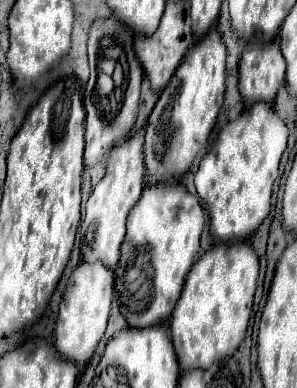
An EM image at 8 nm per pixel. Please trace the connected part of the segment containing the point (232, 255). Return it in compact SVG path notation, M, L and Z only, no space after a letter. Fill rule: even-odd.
M249 243L215 245L211 251L203 253L199 261L191 267L191 273L187 275L187 285L183 287L183 297L179 299L179 305L175 307L175 313L171 317L173 347L177 353L181 371L207 369L213 363L233 357L233 353L239 349L247 333L247 325L253 309L253 295L257 289L257 273L259 273L259 259Z

